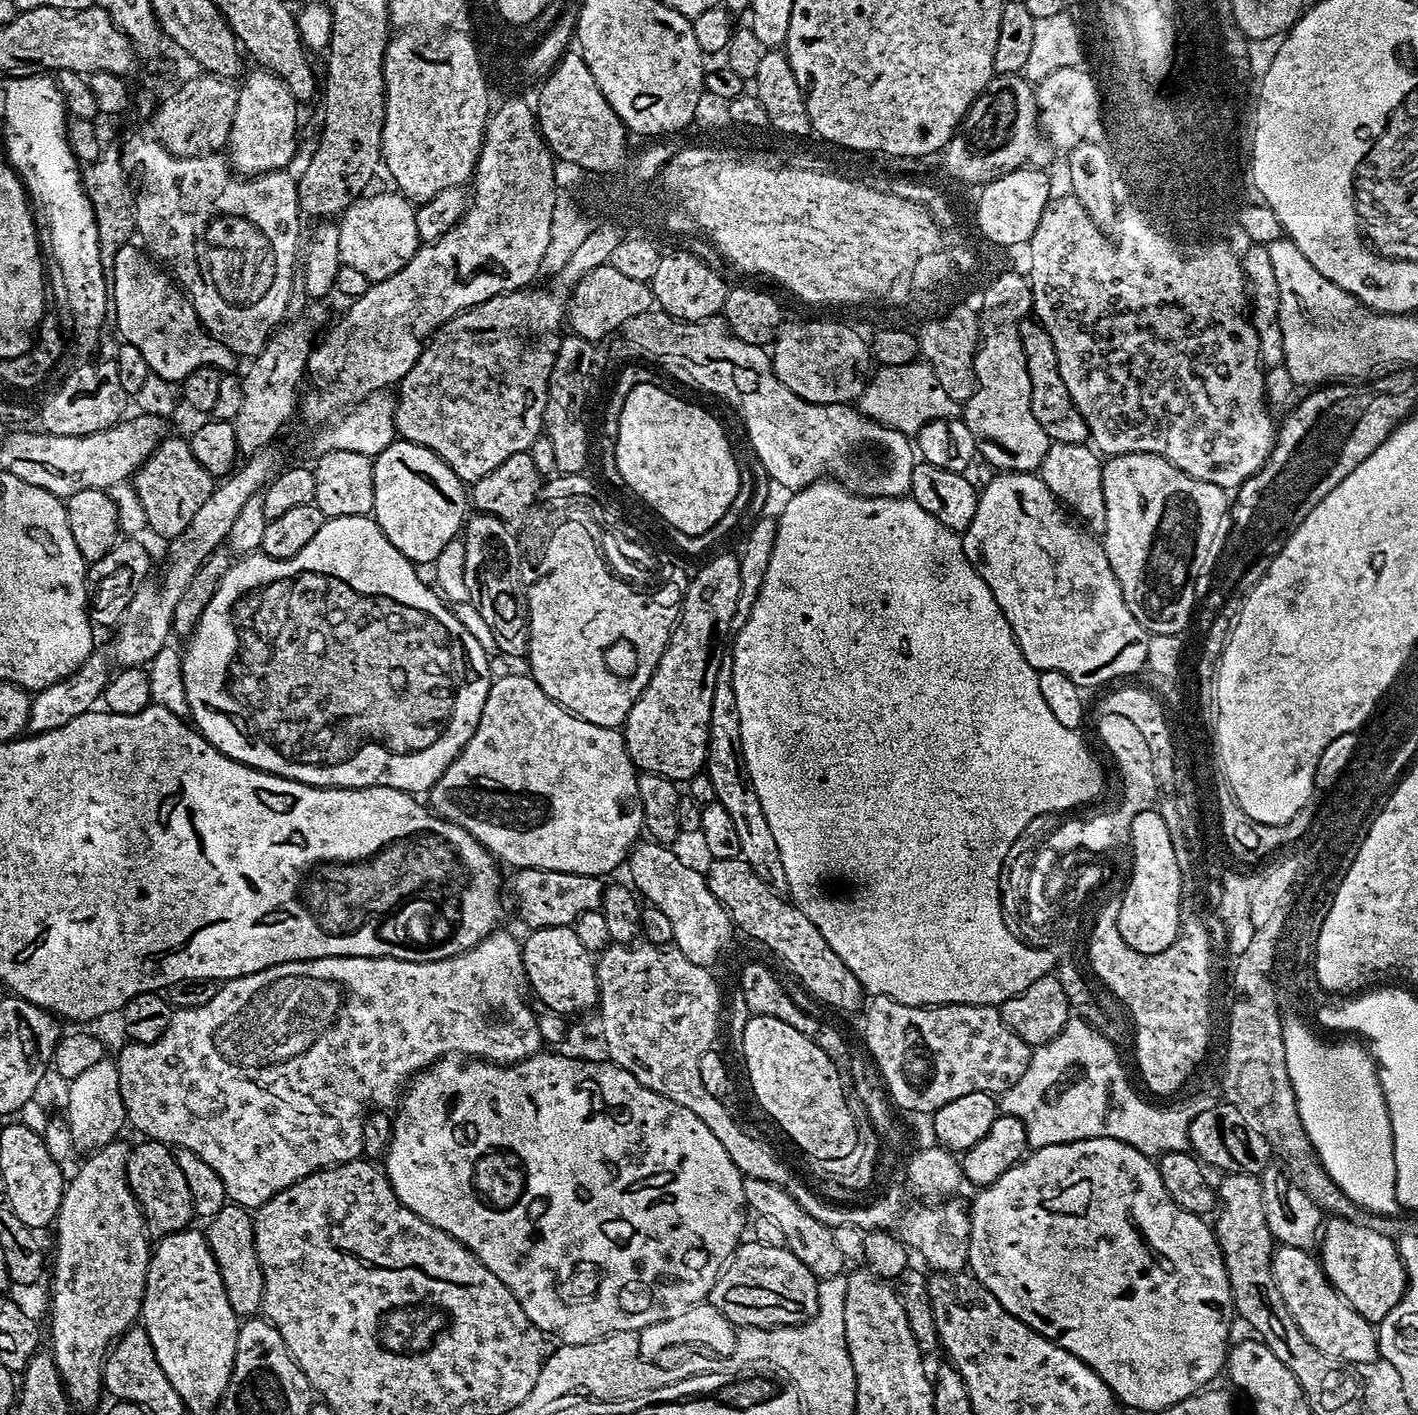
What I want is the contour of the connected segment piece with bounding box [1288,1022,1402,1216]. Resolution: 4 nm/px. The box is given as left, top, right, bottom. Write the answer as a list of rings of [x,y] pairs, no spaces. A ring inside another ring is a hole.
[[[1290,1022],[1288,1026],[1288,1064],[1292,1064],[1292,1080],[1296,1080],[1296,1092],[1300,1092],[1298,1102],[1298,1114],[1302,1118],[1302,1126],[1306,1126],[1306,1134],[1310,1134],[1310,1142],[1314,1142],[1316,1152],[1322,1158],[1330,1178],[1341,1190],[1355,1202],[1358,1207],[1363,1208],[1365,1213],[1377,1212],[1380,1216],[1392,1216],[1396,1211],[1401,1211],[1401,1204],[1396,1200],[1395,1194],[1395,1160],[1394,1146],[1392,1145],[1392,1123],[1388,1117],[1388,1104],[1384,1100],[1384,1092],[1381,1091],[1379,1080],[1372,1080],[1372,1059],[1364,1056],[1360,1048],[1352,1048],[1352,1044],[1340,1044],[1340,1048],[1328,1048],[1328,1044],[1320,1044],[1320,1040],[1312,1040],[1300,1024]]]

